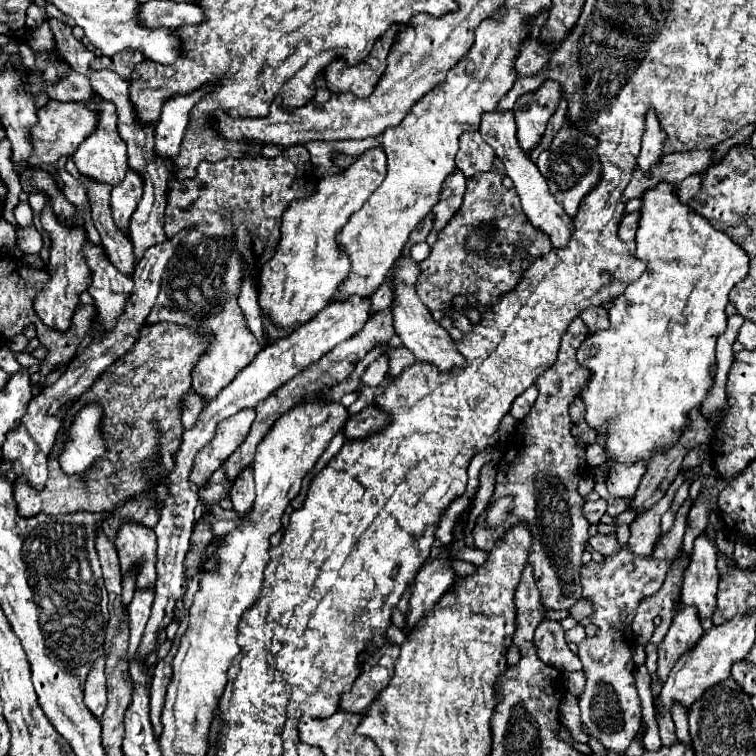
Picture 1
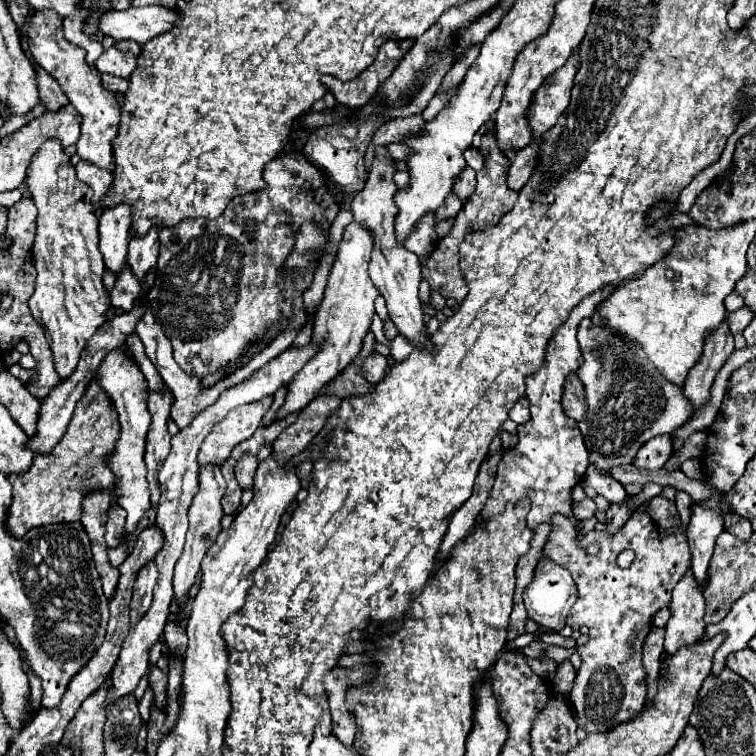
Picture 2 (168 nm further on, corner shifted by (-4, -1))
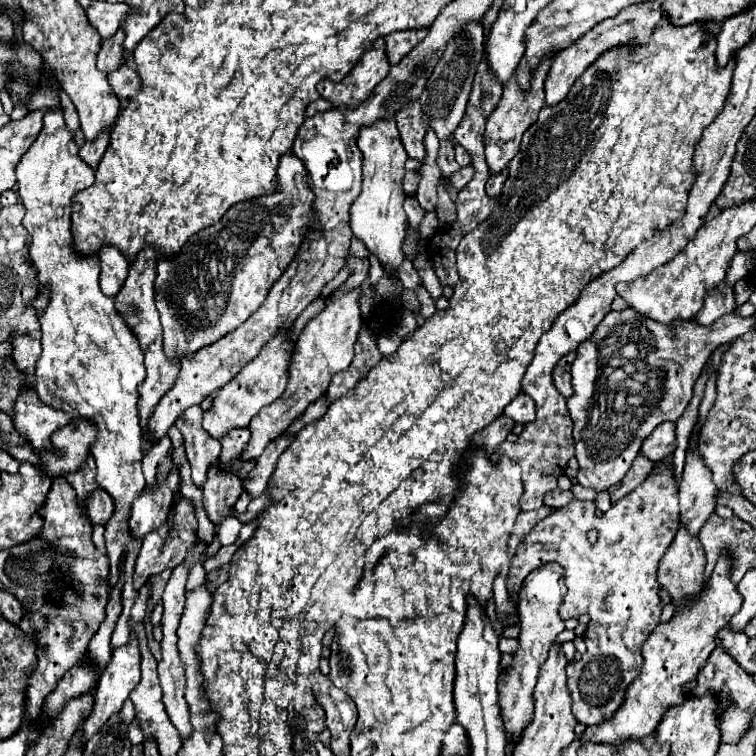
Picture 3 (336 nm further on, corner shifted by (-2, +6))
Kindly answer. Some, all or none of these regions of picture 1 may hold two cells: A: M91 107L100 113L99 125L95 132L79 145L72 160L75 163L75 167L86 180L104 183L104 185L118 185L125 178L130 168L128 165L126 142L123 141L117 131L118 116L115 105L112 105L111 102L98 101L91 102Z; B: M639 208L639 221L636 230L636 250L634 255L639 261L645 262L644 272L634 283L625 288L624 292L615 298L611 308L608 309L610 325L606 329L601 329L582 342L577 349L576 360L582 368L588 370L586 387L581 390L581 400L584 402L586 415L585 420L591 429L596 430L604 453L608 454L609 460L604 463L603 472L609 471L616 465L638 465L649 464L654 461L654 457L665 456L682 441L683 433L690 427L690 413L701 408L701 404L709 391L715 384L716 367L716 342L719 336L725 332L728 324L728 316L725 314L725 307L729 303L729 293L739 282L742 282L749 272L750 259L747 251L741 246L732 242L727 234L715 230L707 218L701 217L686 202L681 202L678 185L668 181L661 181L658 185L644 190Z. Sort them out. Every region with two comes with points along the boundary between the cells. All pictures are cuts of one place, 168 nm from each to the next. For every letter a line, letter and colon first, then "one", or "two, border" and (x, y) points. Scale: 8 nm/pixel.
A: one
B: one

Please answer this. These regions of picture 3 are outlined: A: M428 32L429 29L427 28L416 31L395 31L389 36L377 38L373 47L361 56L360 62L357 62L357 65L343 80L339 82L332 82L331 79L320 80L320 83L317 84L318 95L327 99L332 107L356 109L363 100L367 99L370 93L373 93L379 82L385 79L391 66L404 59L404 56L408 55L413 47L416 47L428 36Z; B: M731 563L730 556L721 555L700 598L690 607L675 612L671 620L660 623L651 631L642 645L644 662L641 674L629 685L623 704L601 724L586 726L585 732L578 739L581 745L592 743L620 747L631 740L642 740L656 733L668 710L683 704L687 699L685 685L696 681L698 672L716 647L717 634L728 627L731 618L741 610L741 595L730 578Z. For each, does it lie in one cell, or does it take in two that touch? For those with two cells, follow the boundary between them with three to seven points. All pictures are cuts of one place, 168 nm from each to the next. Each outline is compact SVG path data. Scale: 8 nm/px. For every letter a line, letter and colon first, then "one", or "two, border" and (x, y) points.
A: two, border (384, 37), (385, 55), (391, 65)
B: one

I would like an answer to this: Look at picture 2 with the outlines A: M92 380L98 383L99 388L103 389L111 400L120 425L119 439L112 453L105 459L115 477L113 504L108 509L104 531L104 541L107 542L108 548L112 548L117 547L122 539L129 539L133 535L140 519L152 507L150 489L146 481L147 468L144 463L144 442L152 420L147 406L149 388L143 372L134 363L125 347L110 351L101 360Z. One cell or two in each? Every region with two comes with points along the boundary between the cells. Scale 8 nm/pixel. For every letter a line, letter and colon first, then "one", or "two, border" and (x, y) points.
A: two, border (113, 503), (117, 503), (125, 512), (122, 538)

